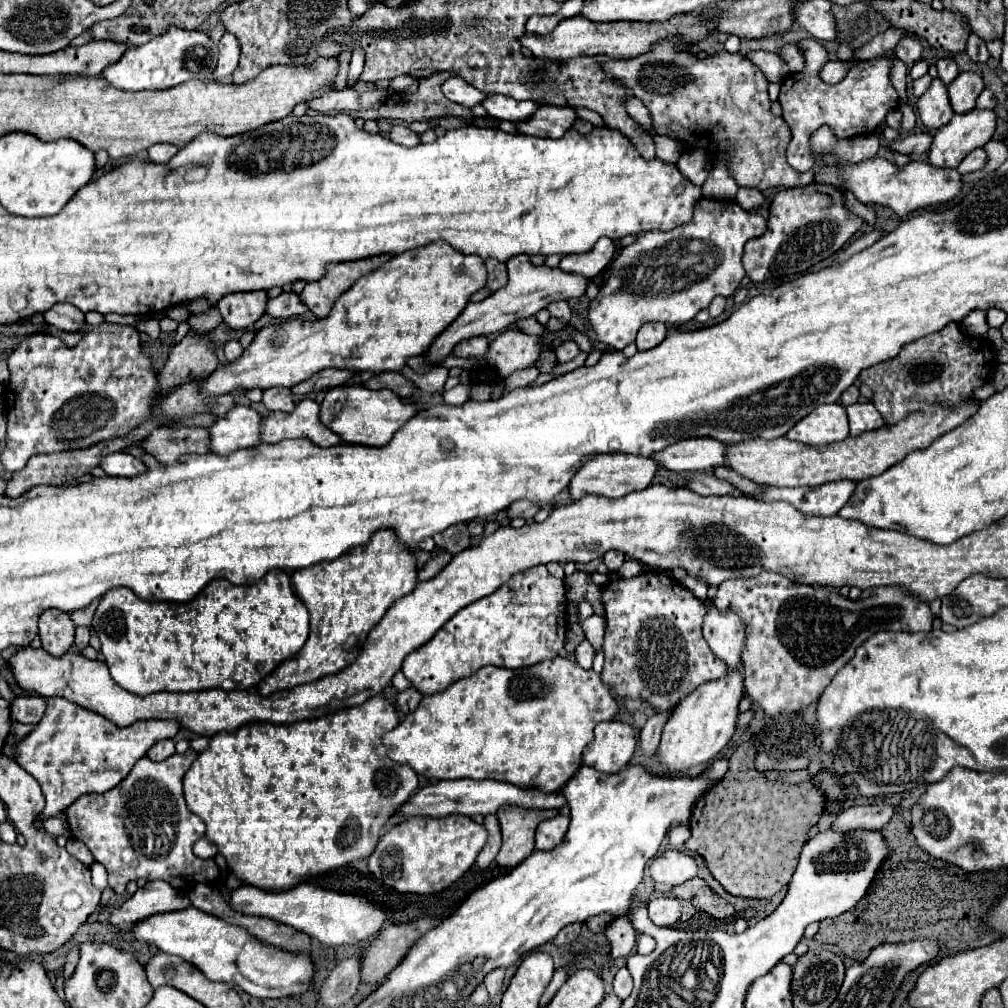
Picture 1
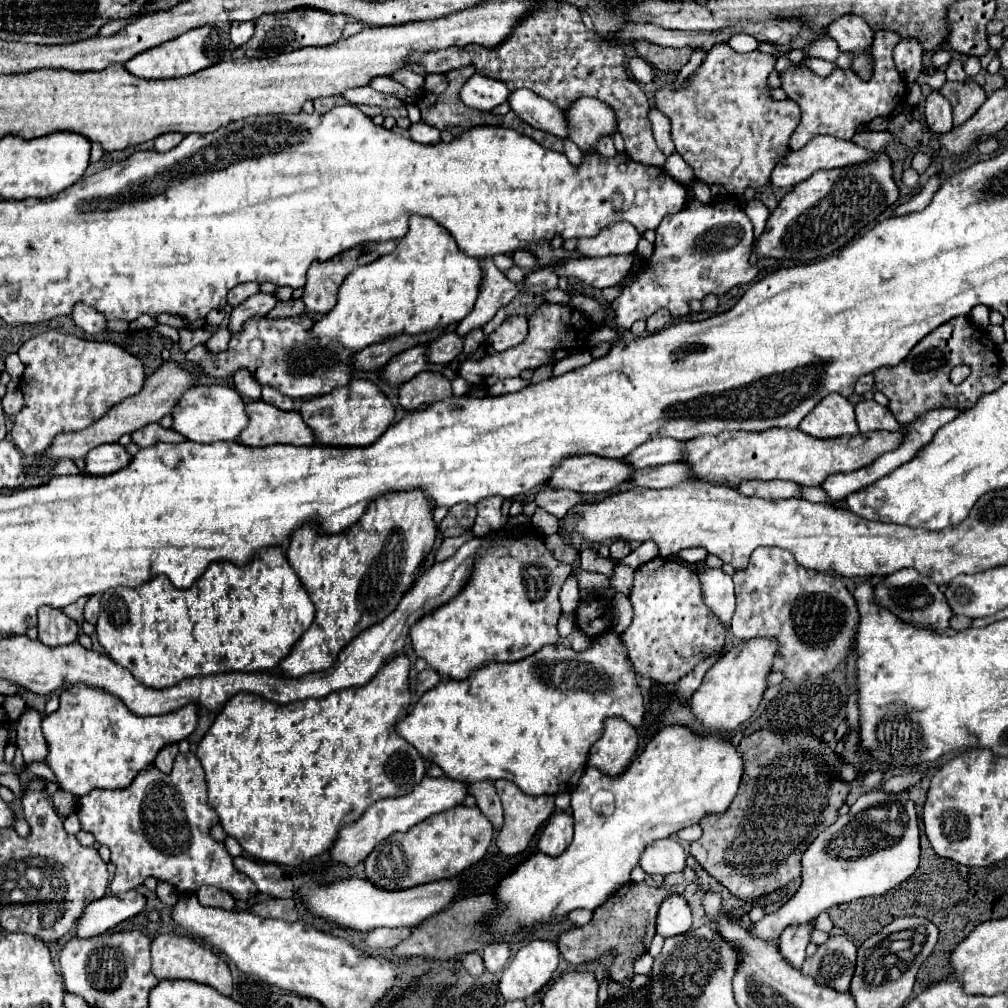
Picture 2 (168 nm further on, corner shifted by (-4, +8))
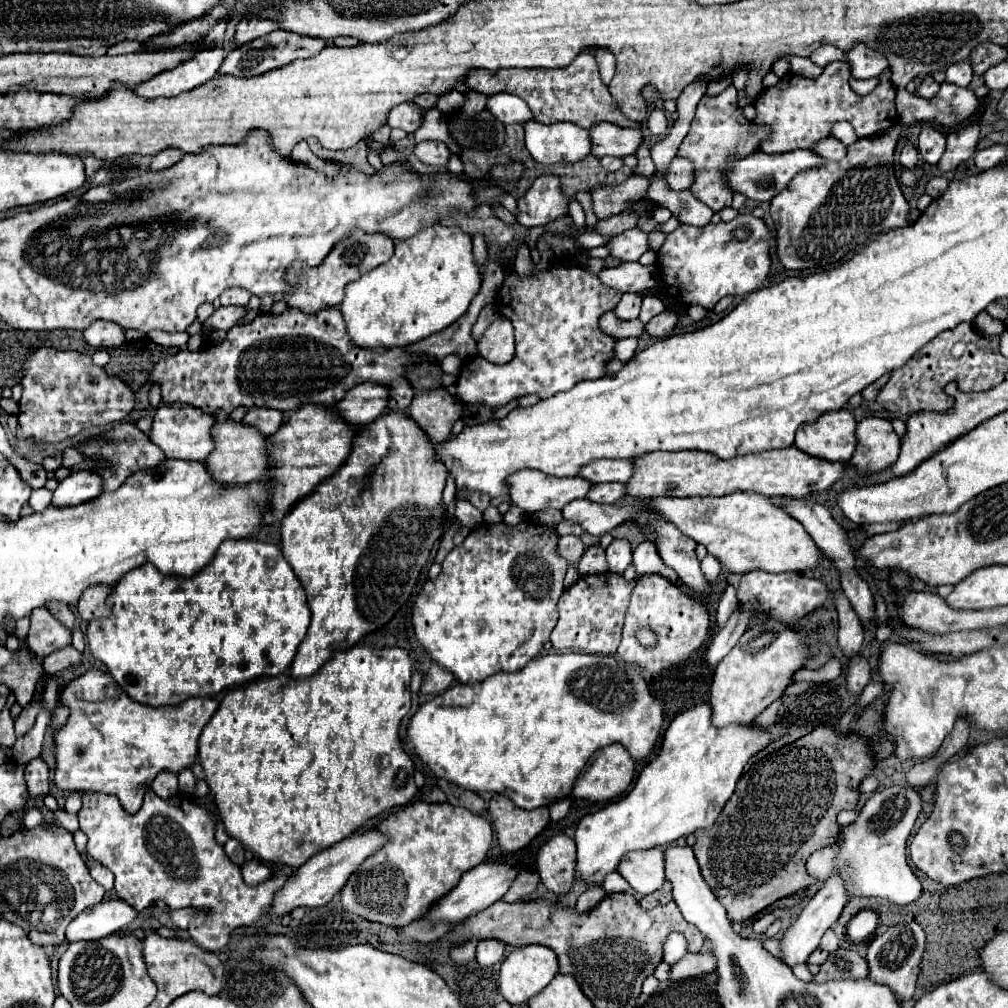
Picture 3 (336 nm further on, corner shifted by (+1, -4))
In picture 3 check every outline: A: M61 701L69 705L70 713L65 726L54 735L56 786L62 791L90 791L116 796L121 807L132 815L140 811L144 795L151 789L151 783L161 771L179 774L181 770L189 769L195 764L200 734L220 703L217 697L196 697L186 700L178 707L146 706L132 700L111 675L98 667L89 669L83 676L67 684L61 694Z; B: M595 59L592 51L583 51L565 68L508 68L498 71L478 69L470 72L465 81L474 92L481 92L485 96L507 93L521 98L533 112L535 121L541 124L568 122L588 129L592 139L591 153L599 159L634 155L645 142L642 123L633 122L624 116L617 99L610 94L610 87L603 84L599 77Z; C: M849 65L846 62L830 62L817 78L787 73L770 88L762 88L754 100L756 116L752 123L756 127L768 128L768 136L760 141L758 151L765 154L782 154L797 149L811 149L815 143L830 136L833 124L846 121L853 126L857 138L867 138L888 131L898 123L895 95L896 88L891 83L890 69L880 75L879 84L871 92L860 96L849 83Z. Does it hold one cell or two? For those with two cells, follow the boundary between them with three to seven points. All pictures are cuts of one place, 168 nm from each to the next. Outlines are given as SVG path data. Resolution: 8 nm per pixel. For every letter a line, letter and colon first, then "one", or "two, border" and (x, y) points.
A: one
B: two, border (587, 128), (599, 122), (640, 128)
C: one

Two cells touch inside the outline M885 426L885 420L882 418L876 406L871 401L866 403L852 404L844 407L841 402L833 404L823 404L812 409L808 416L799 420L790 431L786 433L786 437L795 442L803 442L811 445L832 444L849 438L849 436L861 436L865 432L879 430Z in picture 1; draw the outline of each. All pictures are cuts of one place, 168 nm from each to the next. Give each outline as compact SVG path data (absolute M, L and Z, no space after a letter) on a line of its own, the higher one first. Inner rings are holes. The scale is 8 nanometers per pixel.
M871 401L862 404L856 402L856 404L847 406L846 411L849 421L849 436L861 436L865 432L879 430L885 426L884 418Z
M839 402L813 408L786 433L786 437L804 444L825 445L849 438L849 434L846 407Z

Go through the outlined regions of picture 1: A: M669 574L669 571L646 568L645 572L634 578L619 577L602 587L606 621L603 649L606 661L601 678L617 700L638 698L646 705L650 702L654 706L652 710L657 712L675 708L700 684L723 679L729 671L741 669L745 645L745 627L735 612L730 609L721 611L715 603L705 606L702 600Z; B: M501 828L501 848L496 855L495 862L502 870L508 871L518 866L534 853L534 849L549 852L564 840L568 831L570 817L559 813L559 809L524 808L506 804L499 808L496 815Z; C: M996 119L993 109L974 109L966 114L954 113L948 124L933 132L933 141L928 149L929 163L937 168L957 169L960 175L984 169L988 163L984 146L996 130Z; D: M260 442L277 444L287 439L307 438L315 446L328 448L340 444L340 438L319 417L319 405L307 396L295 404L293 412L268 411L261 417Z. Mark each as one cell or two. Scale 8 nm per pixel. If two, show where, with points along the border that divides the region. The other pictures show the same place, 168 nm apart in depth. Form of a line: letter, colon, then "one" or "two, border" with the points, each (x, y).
A: two, border (707, 606), (701, 623), (701, 634), (707, 645), (727, 665), (729, 670)
B: two, border (559, 813), (544, 819), (536, 827), (534, 833), (535, 848)
C: two, border (983, 147), (980, 146), (973, 149), (957, 165), (957, 169)
D: one

